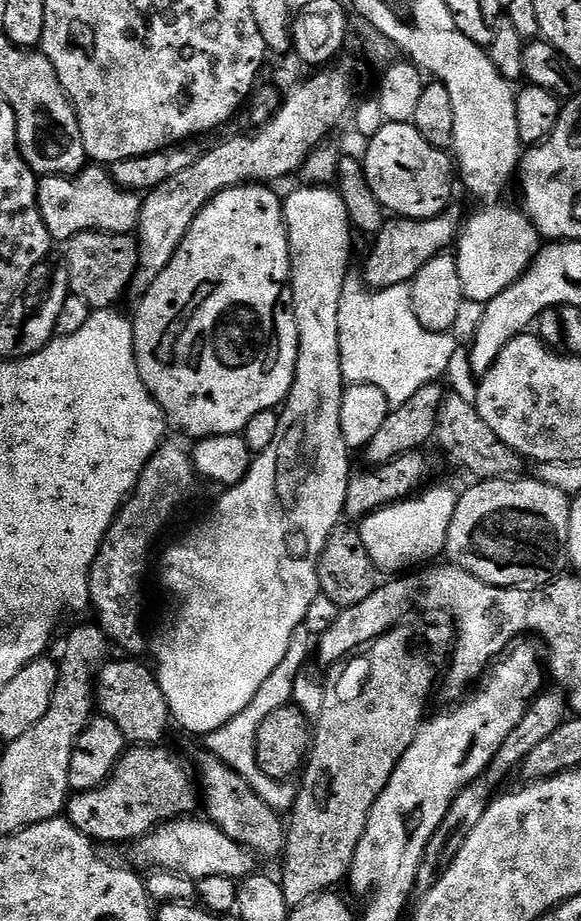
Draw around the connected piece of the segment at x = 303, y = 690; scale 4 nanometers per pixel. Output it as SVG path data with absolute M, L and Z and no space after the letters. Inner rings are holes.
M303 626L297 628L295 634L292 635L290 650L286 650L286 658L282 658L282 662L278 662L278 670L274 670L274 674L270 674L270 678L266 678L266 682L262 682L262 690L258 690L258 694L254 694L250 706L220 729L207 735L206 738L209 752L219 757L220 760L226 761L232 769L238 770L250 782L255 792L263 795L264 801L277 810L291 809L292 805L296 803L297 789L293 785L291 788L291 783L271 779L257 765L258 728L274 710L286 706L291 700L294 701L295 707L302 709L304 715L309 718L319 717L320 711L324 709L326 684L324 688L323 682L320 681L319 670L321 671L321 669L319 667L316 667L317 669L304 668L304 663L308 660L308 640L310 641L308 629Z

